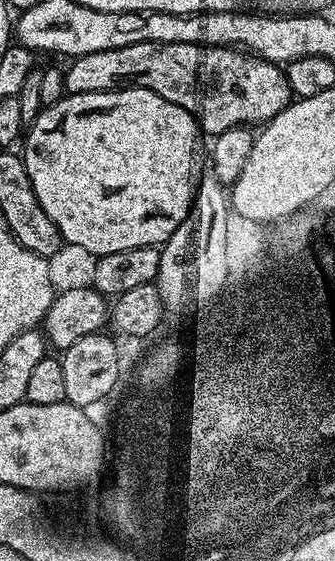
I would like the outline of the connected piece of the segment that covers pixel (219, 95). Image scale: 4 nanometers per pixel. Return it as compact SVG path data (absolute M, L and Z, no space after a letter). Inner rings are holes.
M137 44L79 56L71 64L74 65L64 72L67 93L113 92L120 88L152 90L160 94L160 98L188 110L188 114L192 114L198 121L199 129L205 135L207 132L207 137L210 138L250 126L248 124L265 125L292 103L290 84L279 65L271 64L269 60L234 46L207 48L201 44Z

